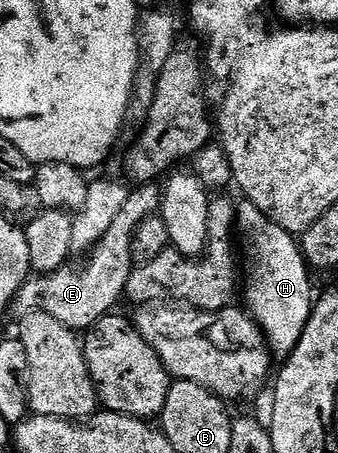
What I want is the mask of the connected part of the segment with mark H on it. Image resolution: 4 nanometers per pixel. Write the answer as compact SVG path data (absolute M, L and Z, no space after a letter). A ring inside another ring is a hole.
M245 200L236 206L236 234L246 238L240 242L240 258L244 263L245 309L257 322L275 359L285 360L300 344L304 324L308 324L312 297L310 277L312 271L306 264L299 239L276 224L256 204Z

